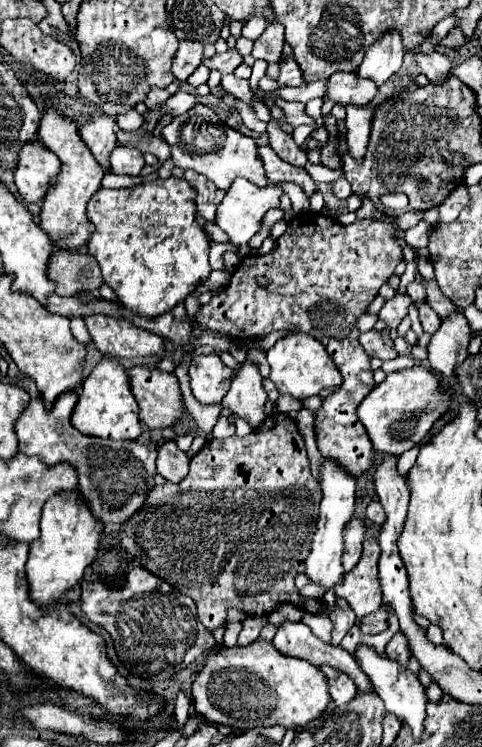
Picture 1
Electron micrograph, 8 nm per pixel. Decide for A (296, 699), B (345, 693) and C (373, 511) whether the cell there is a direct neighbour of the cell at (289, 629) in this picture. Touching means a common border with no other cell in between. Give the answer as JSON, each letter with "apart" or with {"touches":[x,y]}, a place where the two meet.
{"A":{"touches":[293,656]},"B":{"touches":[342,672]},"C":"apart"}

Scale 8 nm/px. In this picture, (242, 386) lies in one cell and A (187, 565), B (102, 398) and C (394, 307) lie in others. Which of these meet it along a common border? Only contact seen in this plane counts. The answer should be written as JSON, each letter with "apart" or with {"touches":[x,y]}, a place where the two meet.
{"A":{"touches":[261,424]},"B":"apart","C":"apart"}

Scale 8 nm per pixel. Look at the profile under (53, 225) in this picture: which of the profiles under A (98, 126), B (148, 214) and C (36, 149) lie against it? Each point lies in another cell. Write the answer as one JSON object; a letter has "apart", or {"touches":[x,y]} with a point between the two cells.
{"A":{"touches":[90,150]},"B":{"touches":[88,217]},"C":{"touches":[60,166]}}

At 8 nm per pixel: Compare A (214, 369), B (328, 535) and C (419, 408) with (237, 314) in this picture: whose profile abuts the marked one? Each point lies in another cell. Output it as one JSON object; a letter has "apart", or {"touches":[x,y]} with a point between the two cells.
{"A":"apart","B":{"touches":[340,466]},"C":{"touches":[362,423]}}

